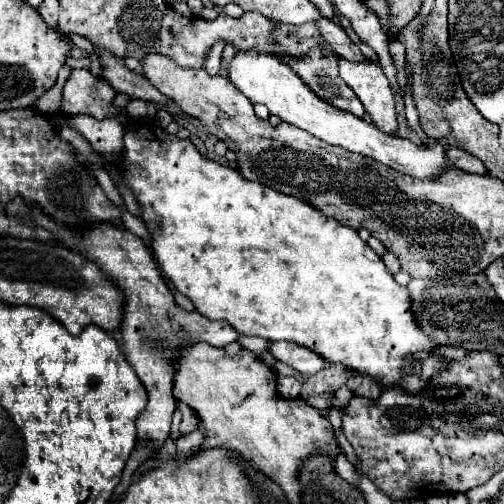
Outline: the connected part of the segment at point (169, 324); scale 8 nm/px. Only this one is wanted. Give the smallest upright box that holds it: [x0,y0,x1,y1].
[7,200,237,456]

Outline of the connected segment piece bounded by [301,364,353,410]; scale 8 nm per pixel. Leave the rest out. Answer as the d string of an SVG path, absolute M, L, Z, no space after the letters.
M329 364L329 366L325 366L323 370L319 370L317 374L311 374L311 376L303 382L301 398L303 398L307 404L311 404L313 408L317 408L317 410L331 408L331 404L329 404L331 394L333 394L337 388L341 388L351 374L353 374L353 372L347 370L345 366Z

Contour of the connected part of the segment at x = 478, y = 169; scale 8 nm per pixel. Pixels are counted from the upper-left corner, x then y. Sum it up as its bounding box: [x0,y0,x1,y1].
[445,148,487,174]

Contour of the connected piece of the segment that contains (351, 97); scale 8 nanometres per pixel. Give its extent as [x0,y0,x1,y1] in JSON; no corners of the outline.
[283,46,365,118]

